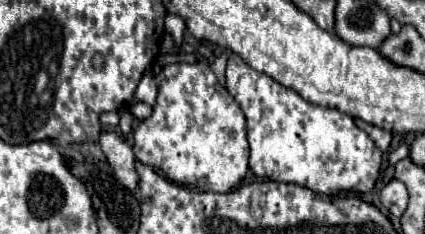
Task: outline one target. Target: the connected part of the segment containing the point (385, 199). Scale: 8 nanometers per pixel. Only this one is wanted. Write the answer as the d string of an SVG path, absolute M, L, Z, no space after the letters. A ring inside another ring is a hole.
M392 180L388 182L382 192L380 192L380 202L384 208L388 208L388 212L396 218L400 218L406 210L408 204L408 190L400 180Z

